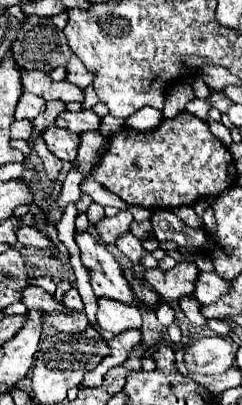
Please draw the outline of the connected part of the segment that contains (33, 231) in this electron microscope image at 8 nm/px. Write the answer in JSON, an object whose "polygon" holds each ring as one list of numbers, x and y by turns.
{"polygon":[[22,227,22,229,18,229,18,241,22,245,32,245,36,249,56,247,56,243,50,237,46,237,44,233,40,233,36,227]]}

